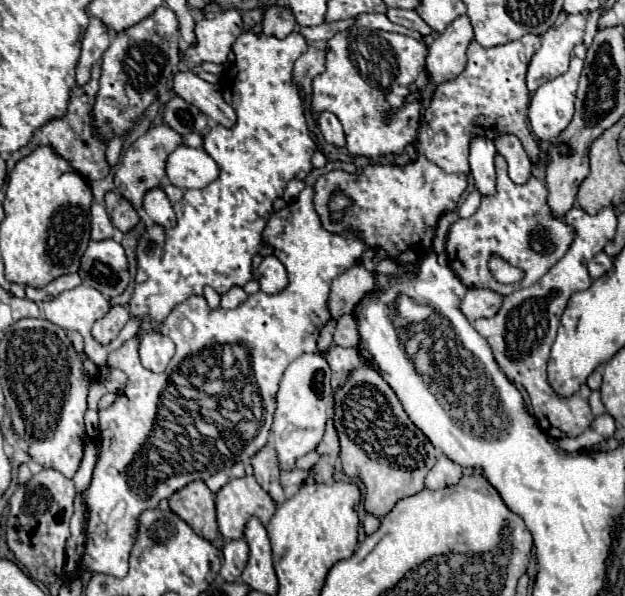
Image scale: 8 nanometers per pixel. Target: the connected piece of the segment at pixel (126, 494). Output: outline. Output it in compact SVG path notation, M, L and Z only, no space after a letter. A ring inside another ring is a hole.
M328 162L324 168L314 168L304 180L306 186L296 198L296 202L274 212L268 220L268 226L264 228L262 238L264 244L272 246L274 256L286 264L288 270L288 286L282 292L278 294L256 292L248 296L248 300L234 310L224 308L210 310L202 296L186 298L170 312L164 324L158 326L158 332L170 336L176 344L172 366L168 366L162 374L154 374L142 368L138 360L138 342L136 342L138 336L130 338L108 356L108 366L126 372L128 382L120 390L116 402L108 410L100 412L100 438L98 438L100 460L94 468L90 488L84 494L84 502L88 508L88 524L86 524L84 554L80 560L80 574L84 570L90 570L124 578L124 574L128 572L128 556L138 534L138 516L144 510L156 508L162 498L170 498L176 490L184 488L194 480L208 480L212 474L236 462L246 464L250 456L254 456L268 442L272 418L276 412L276 390L280 386L284 370L300 354L318 352L316 348L318 332L330 320L330 312L326 308L330 282L344 270L354 266L366 250L366 244L356 236L330 234L320 224L320 218L312 206L312 186L320 174L326 174L330 170L348 170L348 164ZM204 346L244 346L244 350L248 350L248 364L252 368L252 374L196 374L196 378L200 378L200 386L196 386L200 394L196 394L192 402L180 402L180 406L176 406L176 402L168 402L168 374L172 374L172 370L180 366L180 358L188 358L188 354L200 354Z

